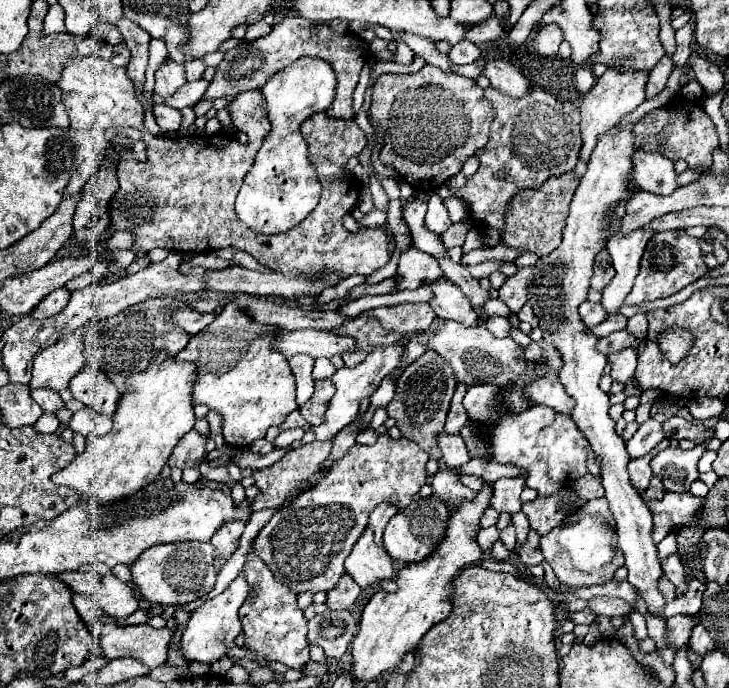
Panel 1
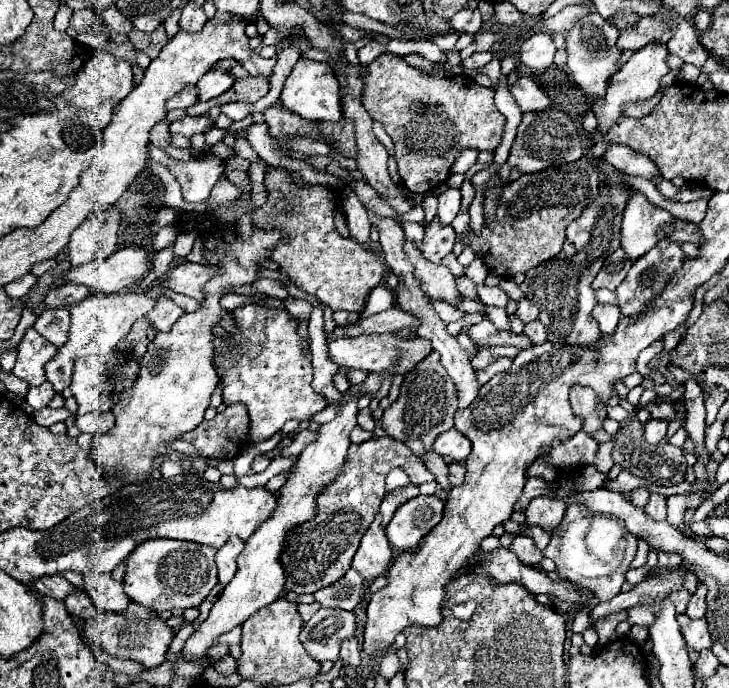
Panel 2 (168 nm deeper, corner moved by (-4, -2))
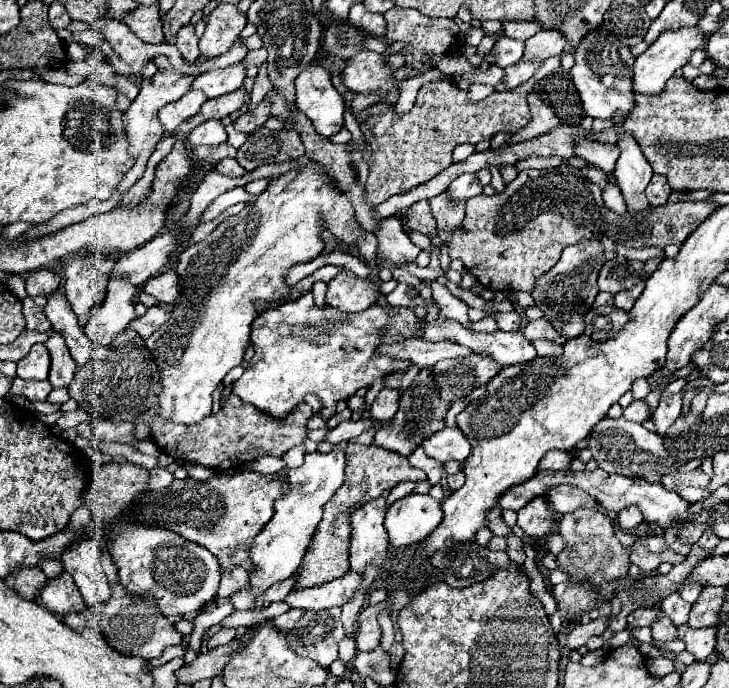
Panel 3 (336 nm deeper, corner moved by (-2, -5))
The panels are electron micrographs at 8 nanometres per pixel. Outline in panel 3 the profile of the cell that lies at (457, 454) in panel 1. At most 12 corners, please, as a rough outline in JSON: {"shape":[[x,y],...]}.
{"shape":[[444,427],[422,447],[432,459],[464,463],[470,443],[460,429]]}

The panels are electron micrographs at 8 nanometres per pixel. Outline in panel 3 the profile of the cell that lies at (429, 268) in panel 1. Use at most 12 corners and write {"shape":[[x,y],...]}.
{"shape":[[448,193],[430,199],[442,241],[450,239],[464,219],[466,199],[452,201]]}

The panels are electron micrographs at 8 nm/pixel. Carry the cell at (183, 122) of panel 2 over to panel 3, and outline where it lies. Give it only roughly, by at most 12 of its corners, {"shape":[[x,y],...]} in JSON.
{"shape":[[206,121],[190,133],[188,145],[220,145],[226,129],[220,121]]}

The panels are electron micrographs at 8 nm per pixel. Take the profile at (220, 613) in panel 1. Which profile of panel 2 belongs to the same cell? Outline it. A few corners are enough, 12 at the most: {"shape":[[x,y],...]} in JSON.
{"shape":[[352,396],[322,424],[280,488],[278,508],[246,540],[238,572],[184,652],[282,596],[280,552],[340,474],[358,426]]}

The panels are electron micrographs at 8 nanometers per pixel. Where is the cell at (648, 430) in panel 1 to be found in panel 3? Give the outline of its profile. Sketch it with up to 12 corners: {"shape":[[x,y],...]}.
{"shape":[[682,393],[660,401],[652,415],[658,435],[678,419]]}

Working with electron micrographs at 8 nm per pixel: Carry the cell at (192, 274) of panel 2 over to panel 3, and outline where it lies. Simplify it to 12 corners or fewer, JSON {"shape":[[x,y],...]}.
{"shape":[[174,269],[146,281],[144,293],[160,303],[178,297],[178,275]]}

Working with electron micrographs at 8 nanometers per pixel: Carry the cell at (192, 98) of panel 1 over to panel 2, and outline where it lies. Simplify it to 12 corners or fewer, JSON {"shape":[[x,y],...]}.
{"shape":[[208,70],[198,82],[198,102],[220,96],[234,78]]}

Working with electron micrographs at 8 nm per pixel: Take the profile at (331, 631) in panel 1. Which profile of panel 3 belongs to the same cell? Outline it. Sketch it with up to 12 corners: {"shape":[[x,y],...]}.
{"shape":[[340,607],[306,611],[288,647],[330,667],[344,639]]}

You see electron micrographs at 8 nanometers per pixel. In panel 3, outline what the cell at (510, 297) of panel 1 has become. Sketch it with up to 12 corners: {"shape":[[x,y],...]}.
{"shape":[[544,319],[522,329],[528,341],[548,339],[564,345],[568,339]]}

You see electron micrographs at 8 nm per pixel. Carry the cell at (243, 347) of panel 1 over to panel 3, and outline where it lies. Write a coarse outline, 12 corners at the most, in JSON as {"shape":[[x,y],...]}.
{"shape":[[312,291],[258,315],[232,393],[276,419],[320,397],[330,419],[410,361],[410,307],[316,307]]}

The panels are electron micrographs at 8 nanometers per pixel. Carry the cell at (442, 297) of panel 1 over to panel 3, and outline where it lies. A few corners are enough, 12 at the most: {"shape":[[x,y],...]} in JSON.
{"shape":[[398,217],[380,221],[376,257],[406,263],[420,251]]}

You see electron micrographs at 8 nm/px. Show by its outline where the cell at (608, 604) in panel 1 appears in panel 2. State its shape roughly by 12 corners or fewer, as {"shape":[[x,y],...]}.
{"shape":[[650,606],[628,608],[630,624],[650,626]]}

